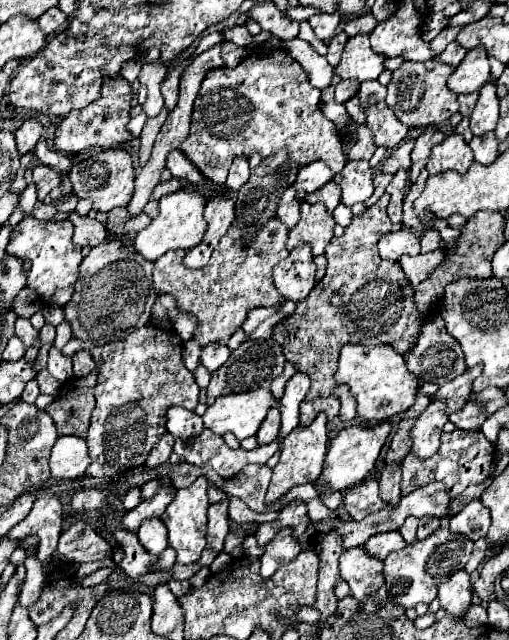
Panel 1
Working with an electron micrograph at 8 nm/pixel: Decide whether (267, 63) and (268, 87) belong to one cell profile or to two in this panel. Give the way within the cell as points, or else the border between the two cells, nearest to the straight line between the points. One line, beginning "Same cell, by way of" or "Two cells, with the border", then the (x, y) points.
Same cell, by way of (273, 76)

